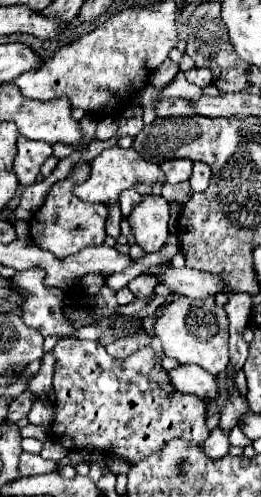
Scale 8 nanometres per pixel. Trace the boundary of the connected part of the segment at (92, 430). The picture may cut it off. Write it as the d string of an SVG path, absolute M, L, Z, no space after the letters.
M60 338L54 348L54 406L56 418L50 424L50 438L62 444L66 450L92 448L100 454L118 456L130 464L138 464L142 458L160 450L172 438L184 438L194 444L204 444L210 434L206 428L206 404L198 396L178 394L170 388L168 374L162 370L160 360L154 356L152 348L146 346L124 360L112 358L100 342Z

